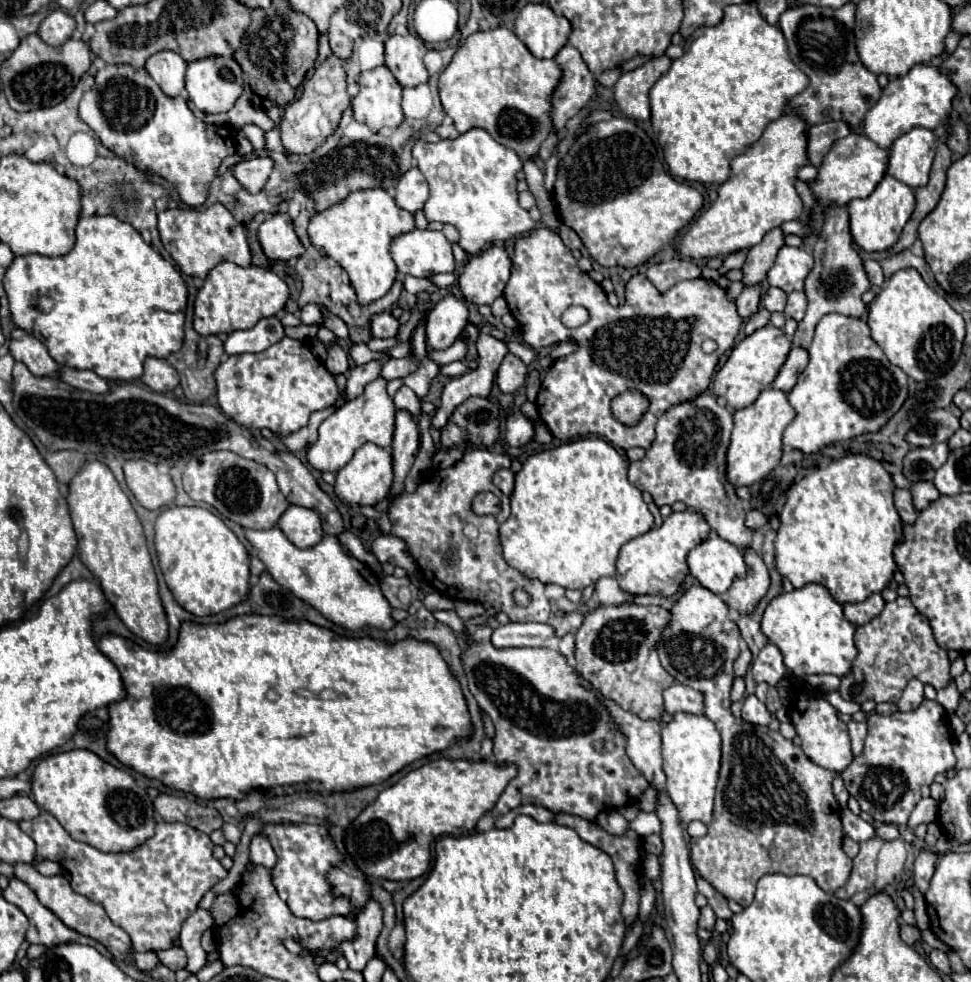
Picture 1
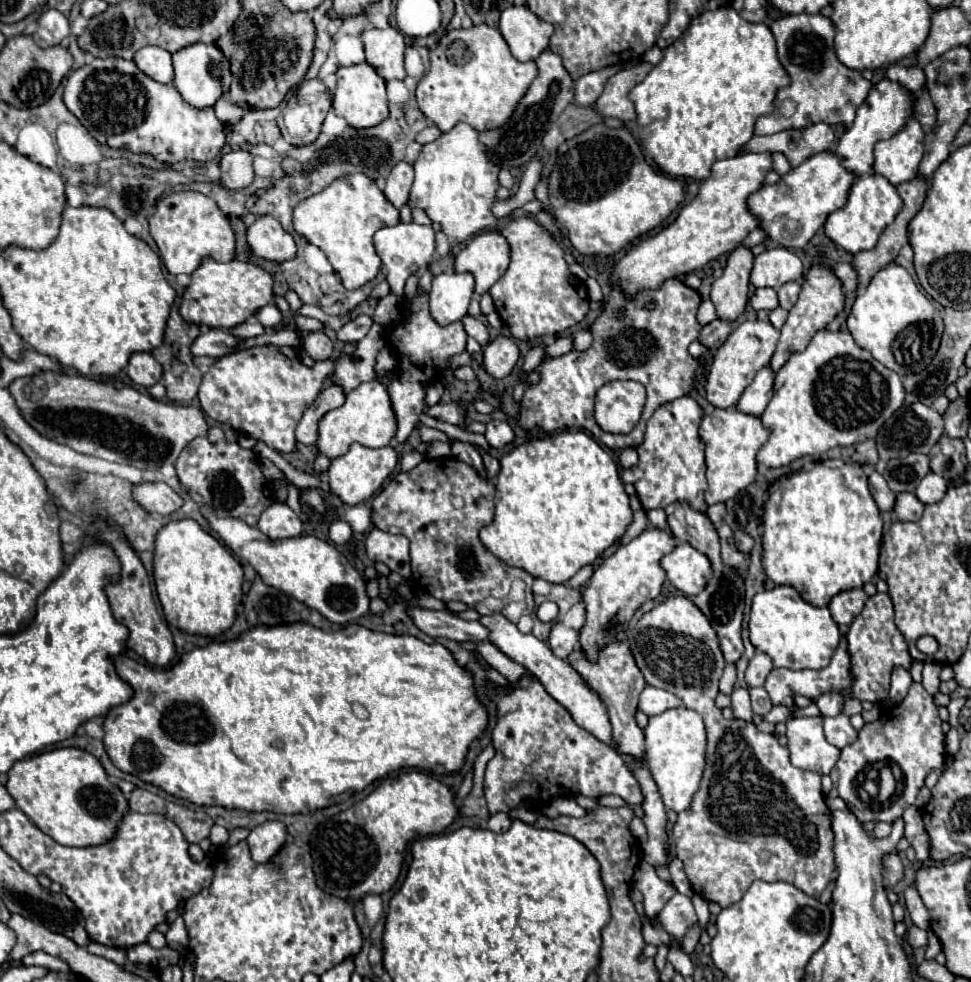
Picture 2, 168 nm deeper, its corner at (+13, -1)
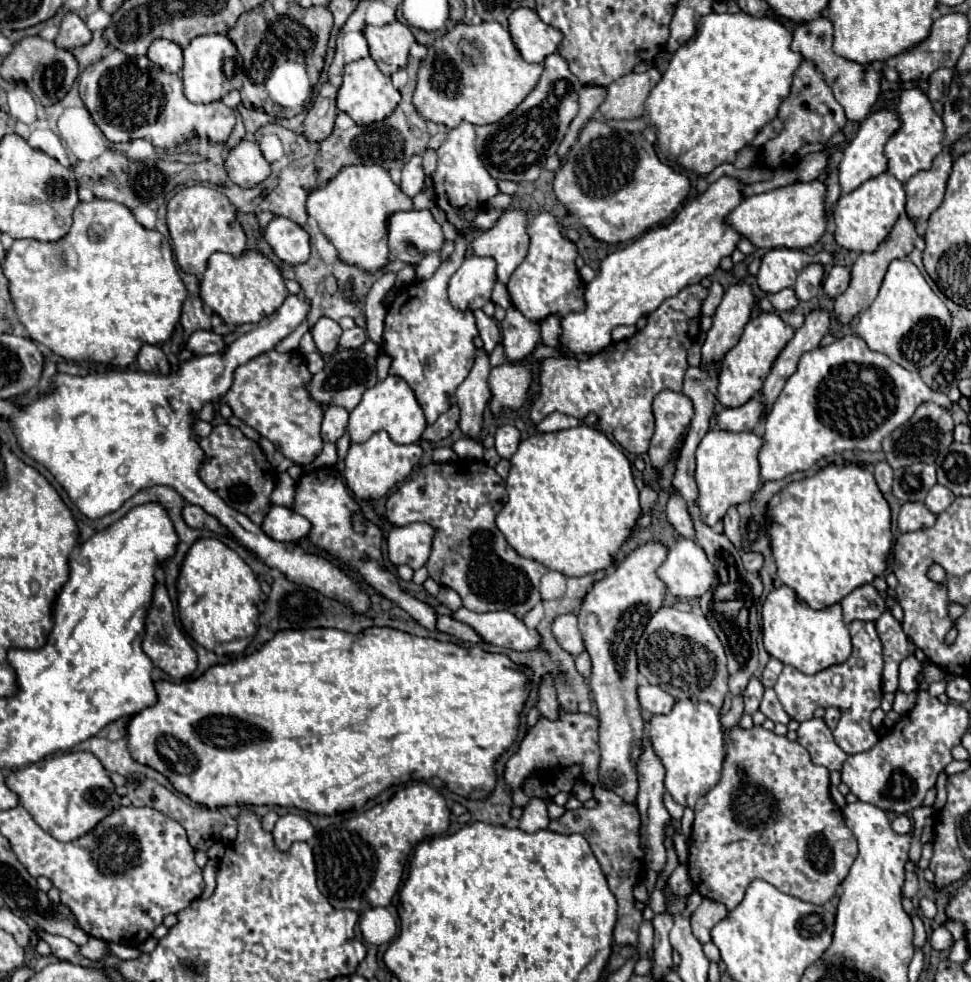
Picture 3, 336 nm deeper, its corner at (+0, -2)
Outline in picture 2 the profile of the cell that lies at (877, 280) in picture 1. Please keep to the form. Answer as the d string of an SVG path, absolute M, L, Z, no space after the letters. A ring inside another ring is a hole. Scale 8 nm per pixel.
M836 263L832 267L832 273L838 277L838 281L842 283L842 291L845 295L844 311L849 313L856 299L856 285L858 285L858 275L854 271L854 267L850 263Z

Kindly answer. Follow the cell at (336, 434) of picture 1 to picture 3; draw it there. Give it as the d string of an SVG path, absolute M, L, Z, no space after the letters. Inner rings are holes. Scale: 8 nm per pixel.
M387 376L383 382L377 382L373 388L365 390L361 402L351 410L349 422L347 422L347 434L353 444L361 444L371 434L385 430L395 444L413 444L421 440L425 426L427 422L425 422L423 410L417 404L415 394L407 386L407 382L397 376Z

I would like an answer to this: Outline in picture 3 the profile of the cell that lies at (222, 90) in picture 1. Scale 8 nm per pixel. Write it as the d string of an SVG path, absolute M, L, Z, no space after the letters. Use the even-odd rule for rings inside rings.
M209 34L195 38L185 50L185 64L183 64L183 86L185 96L195 104L207 104L221 100L231 90L239 90L243 84L243 58L239 56L235 44L221 34Z

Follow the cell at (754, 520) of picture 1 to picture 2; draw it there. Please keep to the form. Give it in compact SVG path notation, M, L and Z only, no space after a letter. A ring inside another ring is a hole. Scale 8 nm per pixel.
M736 531L736 533L734 533L734 541L736 541L738 551L742 551L742 553L750 553L750 551L752 551L754 539L752 539L748 533L744 533L744 531Z

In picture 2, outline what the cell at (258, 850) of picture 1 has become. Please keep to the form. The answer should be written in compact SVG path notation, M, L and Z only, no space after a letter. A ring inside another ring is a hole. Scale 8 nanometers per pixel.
M266 821L252 829L248 835L248 845L252 851L252 859L256 863L266 863L270 857L274 857L280 847L288 839L288 829L282 821Z

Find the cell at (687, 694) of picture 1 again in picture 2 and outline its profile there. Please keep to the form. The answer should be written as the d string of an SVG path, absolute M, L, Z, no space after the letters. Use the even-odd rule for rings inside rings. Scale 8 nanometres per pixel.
M646 685L644 691L640 693L640 699L638 699L638 709L648 717L664 713L666 709L672 709L678 705L682 705L682 701L674 693L668 693L664 689L656 689L652 685Z

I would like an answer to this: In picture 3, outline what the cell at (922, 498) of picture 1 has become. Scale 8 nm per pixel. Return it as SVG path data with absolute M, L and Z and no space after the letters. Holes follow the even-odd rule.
M905 502L901 506L897 524L901 532L931 528L935 524L935 514L931 514L931 510L927 510L923 502Z

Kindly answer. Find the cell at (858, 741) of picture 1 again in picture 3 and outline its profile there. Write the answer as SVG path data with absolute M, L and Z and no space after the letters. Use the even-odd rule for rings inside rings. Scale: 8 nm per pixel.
M855 620L849 624L849 630L853 636L853 652L849 660L831 668L825 668L813 676L803 674L793 666L785 666L781 676L777 678L775 692L785 712L797 722L809 720L809 716L813 714L817 706L823 706L823 708L837 706L841 710L841 720L833 734L835 742L841 746L843 752L857 754L857 752L869 750L879 740L879 736L873 732L869 716L875 708L879 708L881 696L883 696L881 692L883 658L881 658L881 642L879 642L873 622Z

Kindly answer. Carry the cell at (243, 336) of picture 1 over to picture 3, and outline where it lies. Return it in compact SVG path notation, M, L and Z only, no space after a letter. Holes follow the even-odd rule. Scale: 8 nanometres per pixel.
M199 330L189 338L187 348L199 356L201 354L219 354L225 350L225 340L221 334L215 334L211 330Z

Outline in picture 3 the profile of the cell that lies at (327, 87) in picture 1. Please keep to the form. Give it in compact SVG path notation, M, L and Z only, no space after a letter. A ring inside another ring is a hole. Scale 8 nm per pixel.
M325 82L303 120L303 136L309 142L321 142L333 132L333 124L337 116L335 96L337 96L337 88Z

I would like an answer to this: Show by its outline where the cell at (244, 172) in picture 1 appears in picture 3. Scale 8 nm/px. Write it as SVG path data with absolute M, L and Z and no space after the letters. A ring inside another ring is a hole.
M241 140L241 144L229 152L225 162L227 176L241 188L253 188L271 174L271 166L263 158L257 142Z

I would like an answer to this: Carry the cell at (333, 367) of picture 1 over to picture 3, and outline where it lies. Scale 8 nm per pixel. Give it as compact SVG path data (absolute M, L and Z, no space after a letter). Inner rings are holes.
M321 318L313 328L311 328L311 334L313 334L313 340L317 344L317 350L321 354L333 354L339 346L339 338L341 338L341 328L335 320L331 318Z

